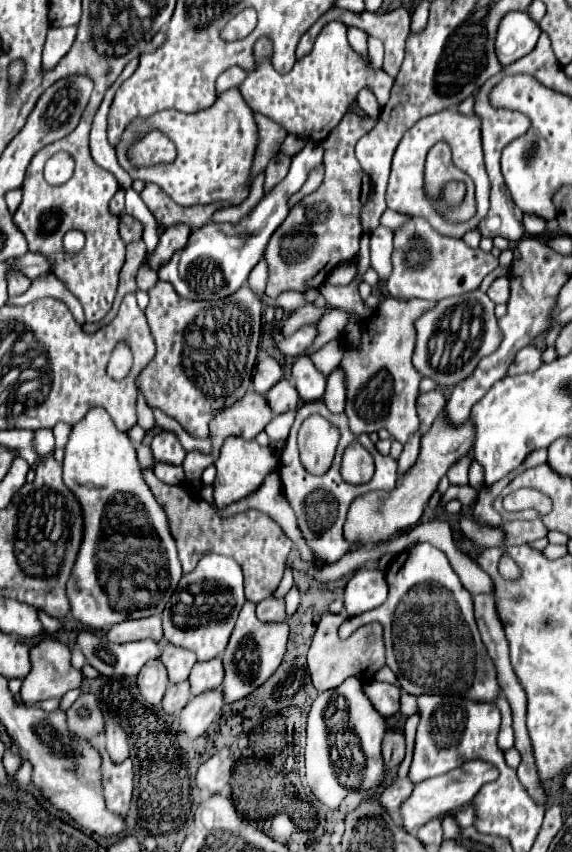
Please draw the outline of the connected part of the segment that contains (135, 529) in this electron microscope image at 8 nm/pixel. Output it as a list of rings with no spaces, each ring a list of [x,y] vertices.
[[[93,408],[79,420],[69,434],[63,460],[63,482],[77,496],[85,516],[85,538],[73,568],[77,574],[77,596],[69,596],[73,616],[91,630],[107,630],[109,626],[129,620],[161,614],[181,578],[181,562],[177,558],[175,540],[169,534],[167,518],[149,486],[141,476],[135,448],[125,432],[119,432],[105,408]]]

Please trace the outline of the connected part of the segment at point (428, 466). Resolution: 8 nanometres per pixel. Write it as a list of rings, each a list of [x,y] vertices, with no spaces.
[[[445,410],[437,416],[437,422],[433,422],[433,426],[429,428],[429,432],[423,434],[421,438],[421,448],[423,448],[423,456],[419,454],[419,460],[415,462],[413,470],[409,470],[407,474],[397,478],[397,486],[395,490],[391,490],[389,494],[383,492],[369,492],[365,496],[359,496],[347,514],[347,522],[345,522],[345,538],[359,540],[359,542],[377,542],[383,538],[389,538],[391,534],[395,534],[397,530],[407,530],[413,528],[415,522],[421,518],[425,504],[429,502],[429,498],[433,496],[433,492],[437,490],[437,484],[443,476],[447,476],[447,470],[461,460],[463,456],[467,456],[473,448],[475,442],[475,432],[473,432],[473,422],[465,422],[461,426],[451,426]]]

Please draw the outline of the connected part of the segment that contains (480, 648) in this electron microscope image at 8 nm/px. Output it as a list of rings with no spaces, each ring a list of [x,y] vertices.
[[[417,544],[393,556],[387,566],[389,598],[375,610],[347,618],[339,634],[349,638],[357,624],[377,620],[385,630],[387,666],[395,672],[401,688],[409,694],[457,694],[473,702],[495,702],[501,694],[495,666],[485,660],[485,644],[473,618],[471,594],[463,588],[447,556],[431,546]]]

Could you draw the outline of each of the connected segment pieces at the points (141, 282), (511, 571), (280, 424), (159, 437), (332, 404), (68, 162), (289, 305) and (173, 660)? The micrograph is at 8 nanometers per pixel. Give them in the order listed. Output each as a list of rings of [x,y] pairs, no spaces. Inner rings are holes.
[[[141,266],[141,268],[139,268],[139,274],[137,274],[137,286],[139,286],[139,290],[149,292],[149,290],[155,286],[157,280],[159,280],[159,276],[157,276],[155,270],[151,270],[151,268],[147,268],[147,266]]]
[[[507,554],[501,556],[501,562],[499,562],[499,572],[503,574],[503,578],[506,580],[516,580],[520,576],[519,567],[512,559],[509,559]]]
[[[285,412],[285,414],[277,414],[267,426],[265,426],[265,432],[271,440],[285,440],[291,426],[293,426],[293,418],[295,418],[295,412]]]
[[[159,432],[155,434],[153,442],[151,442],[151,452],[155,462],[167,462],[167,464],[183,464],[185,460],[185,448],[181,446],[179,438],[173,432]]]
[[[337,366],[329,378],[327,378],[327,390],[323,394],[323,402],[327,408],[335,414],[345,412],[345,400],[347,400],[347,386],[345,386],[345,374],[341,366]]]
[[[66,152],[55,154],[45,164],[45,180],[49,184],[63,184],[71,178],[75,167],[73,158]]]
[[[283,292],[277,300],[271,300],[271,298],[267,298],[267,296],[265,296],[263,300],[265,300],[265,304],[279,306],[279,308],[283,308],[285,312],[293,312],[293,310],[309,304],[309,302],[305,300],[305,294],[301,294],[301,292]]]
[[[165,644],[163,654],[161,654],[161,662],[165,664],[165,668],[169,672],[169,680],[181,682],[181,680],[189,678],[189,672],[191,672],[193,664],[197,662],[197,656],[191,650],[181,650],[179,646]]]

